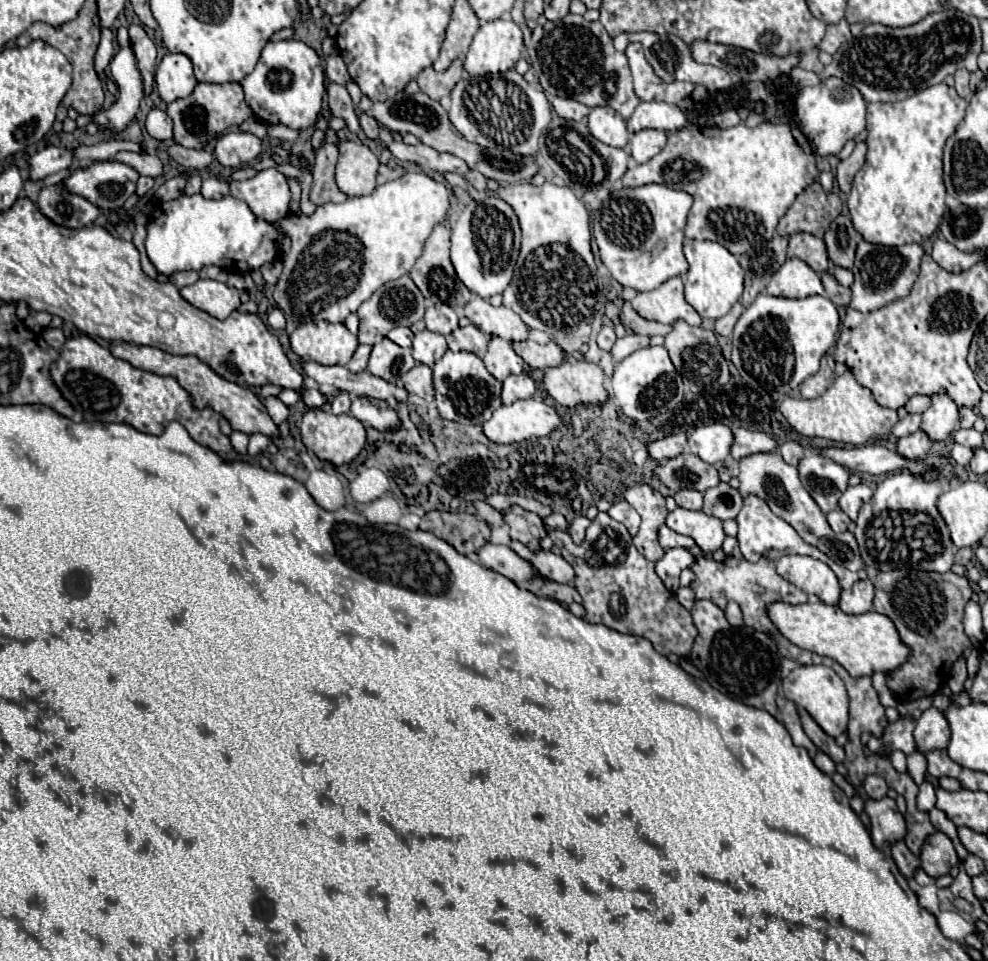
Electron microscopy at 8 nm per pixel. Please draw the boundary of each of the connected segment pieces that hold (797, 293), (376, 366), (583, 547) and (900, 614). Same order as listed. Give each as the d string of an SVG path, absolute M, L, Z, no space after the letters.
M788 258L780 270L772 276L768 284L768 294L784 296L784 298L806 298L812 294L824 296L824 286L820 282L820 274L814 272L800 258Z
M384 338L382 342L374 344L374 348L372 348L368 372L372 372L378 378L384 378L388 382L396 382L414 364L416 362L410 354L410 348L402 348L402 346L394 344L392 340Z
M598 512L598 516L588 526L582 544L574 544L570 534L562 530L546 532L558 546L562 558L570 562L576 572L574 586L582 596L586 622L604 624L624 634L644 636L662 656L690 656L692 642L698 634L692 616L678 604L676 596L666 590L666 586L654 572L654 564L634 548L632 536L628 534L624 524L616 522L606 512Z
M890 570L880 572L874 582L874 610L888 616L896 630L900 632L902 644L906 644L912 654L906 664L886 674L886 684L894 696L904 700L918 700L924 696L934 696L950 678L952 664L962 656L970 640L964 632L964 606L972 596L972 588L966 576L956 576L954 572L924 572L924 570Z

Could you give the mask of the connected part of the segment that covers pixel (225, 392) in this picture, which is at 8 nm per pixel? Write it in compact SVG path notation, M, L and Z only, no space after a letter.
M110 342L108 350L116 358L126 360L136 368L154 372L158 376L176 378L178 384L190 394L192 406L196 406L196 408L210 406L214 412L222 414L230 422L230 426L234 430L240 430L244 434L262 432L262 434L272 436L272 438L278 436L278 426L272 422L272 418L268 416L268 412L266 412L264 404L258 400L258 396L248 388L242 388L242 386L238 386L234 382L224 380L214 370L210 370L210 366L206 366L206 362L202 362L198 356L174 356L174 354L162 352L160 348L154 348L154 346L136 346L136 344L130 344L130 342Z

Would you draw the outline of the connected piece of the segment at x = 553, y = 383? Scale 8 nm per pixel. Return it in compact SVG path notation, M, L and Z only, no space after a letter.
M568 360L560 366L544 370L546 392L562 406L602 404L608 396L604 372L586 360Z

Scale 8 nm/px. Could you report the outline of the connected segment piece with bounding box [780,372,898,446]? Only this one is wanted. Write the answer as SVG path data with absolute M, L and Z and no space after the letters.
M844 372L834 380L834 384L818 398L804 400L804 398L786 398L780 404L780 412L788 420L788 424L802 436L814 438L828 438L834 442L844 442L852 446L862 446L872 438L880 438L890 434L892 426L898 422L898 414L890 408L882 408L874 398L872 392L856 382L852 372Z

